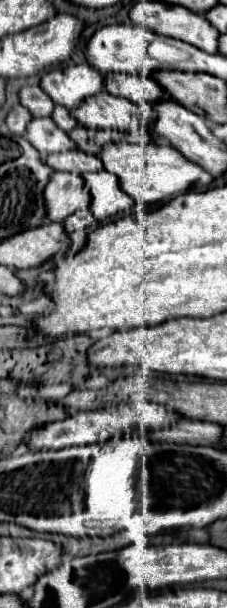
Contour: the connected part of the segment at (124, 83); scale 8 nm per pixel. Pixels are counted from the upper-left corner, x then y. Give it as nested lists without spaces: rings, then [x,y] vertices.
[[[104,74],[104,88],[106,92],[134,100],[136,104],[156,104],[166,94],[164,90],[150,78],[144,78],[142,74]]]

